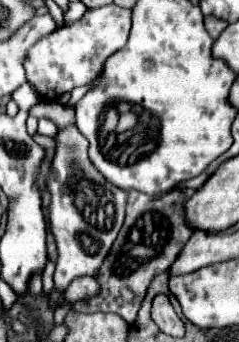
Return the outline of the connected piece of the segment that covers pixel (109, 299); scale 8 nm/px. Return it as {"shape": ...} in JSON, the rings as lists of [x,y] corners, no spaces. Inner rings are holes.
{"shape":[[[130,191],[124,225],[96,275],[100,289],[96,295],[90,295],[82,301],[74,301],[72,311],[110,311],[118,313],[128,325],[134,323],[152,279],[168,269],[168,265],[180,253],[182,245],[186,245],[186,241],[190,239],[190,233],[194,233],[190,227],[186,227],[186,221],[182,219],[182,205],[184,197],[180,191],[166,193],[160,199],[152,199],[144,193]]]}

